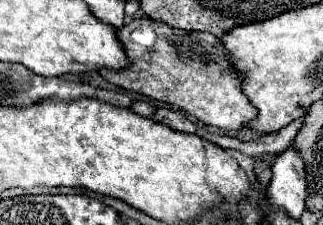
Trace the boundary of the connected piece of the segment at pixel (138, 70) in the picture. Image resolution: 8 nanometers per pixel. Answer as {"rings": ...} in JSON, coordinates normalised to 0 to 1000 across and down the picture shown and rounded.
{"rings":[[[455,71],[412,80],[362,133],[362,160],[412,284],[387,311],[313,311],[307,329],[344,373],[443,418],[492,462],[548,471],[579,516],[697,587],[765,578],[796,524],[796,489],[783,489],[783,462],[771,462],[765,427],[752,418],[752,338],[728,293],[715,293],[697,204],[672,160],[486,107]]]}

